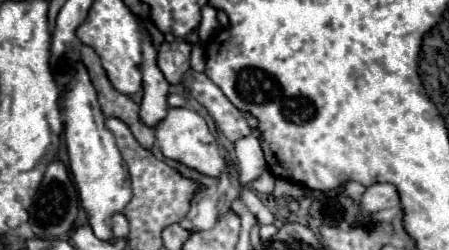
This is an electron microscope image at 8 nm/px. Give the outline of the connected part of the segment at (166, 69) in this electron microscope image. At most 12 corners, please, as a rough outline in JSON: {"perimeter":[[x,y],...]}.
{"perimeter":[[164,41],[158,65],[168,83],[190,69],[190,41]]}

